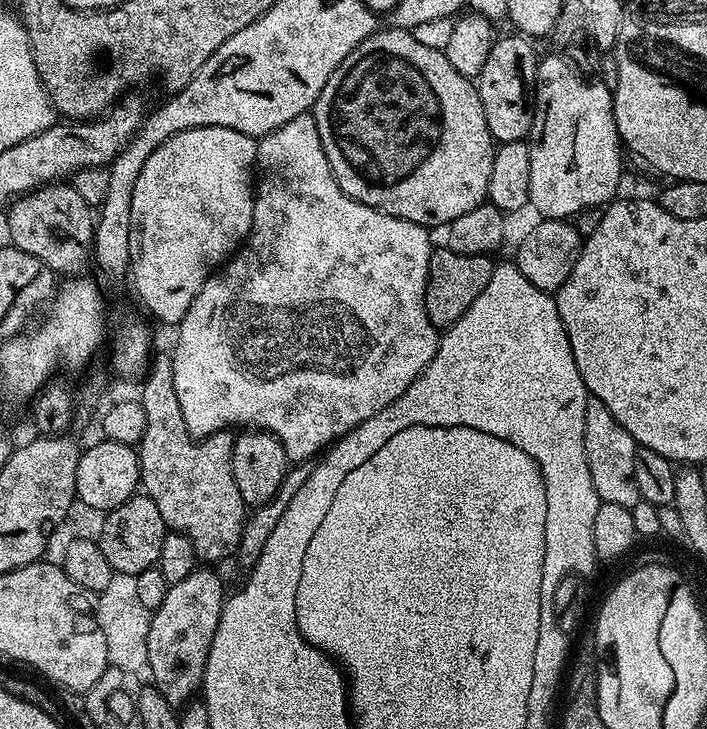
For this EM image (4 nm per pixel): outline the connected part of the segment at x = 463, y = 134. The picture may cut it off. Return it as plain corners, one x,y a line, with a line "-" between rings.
385,26
385,28
381,27
377,30
370,38
363,40
341,62
338,70
334,70
334,74
330,74
330,82
326,82
326,86
322,86
322,94
318,94
316,99
314,115
324,153
330,162
330,170
334,174
338,186
342,186
342,190
347,196
366,206
377,208
378,211
391,216
406,218
415,224
447,226
452,220
469,213
470,210
474,210
475,207
487,201
494,141
490,134
490,126
486,126
486,110
482,110
480,89
469,77
458,74
458,70
454,70
454,66
450,66
450,62
444,57
441,49
431,48
418,42
418,38
414,38
414,34
409,29

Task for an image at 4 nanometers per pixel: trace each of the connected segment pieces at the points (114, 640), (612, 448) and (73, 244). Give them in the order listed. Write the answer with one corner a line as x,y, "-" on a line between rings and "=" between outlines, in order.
113,573
106,590
97,595
96,617
106,637
107,658
109,663
122,670
123,680
126,684
134,684
138,680
149,677
148,660
150,622
152,621
151,609
148,609
139,601
136,576
=
589,396
586,402
586,422
584,423
584,449
586,450
586,462
590,470
590,482
594,482
594,490
598,494
601,504
613,504
614,506
626,506
632,508
640,501
637,483
634,480
634,460
638,445
636,439
618,423
614,414
606,410
606,406
593,396
=
57,182
45,184
42,188
35,188
34,191
18,200
12,201
7,209
8,215
8,236
11,247
18,250
26,250
26,254
34,254
53,272
63,274
65,277
73,278
81,275
85,271
84,267
89,267
92,256
92,229
94,227
94,212
89,204
82,202
82,197
78,195
78,190
74,190
71,183

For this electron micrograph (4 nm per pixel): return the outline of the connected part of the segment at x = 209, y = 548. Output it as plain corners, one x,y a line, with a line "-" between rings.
164,354
151,361
143,377
138,401
146,410
146,434
142,434
138,445
140,457
140,484
143,495
148,496
158,506
165,529
181,532
196,551
197,561
224,560
240,547
242,530
246,519
246,505
242,494
238,494
238,482
234,482
232,455
236,436
231,431
216,432
213,436
197,438
190,434
178,406
178,394
174,394
174,370
171,355

